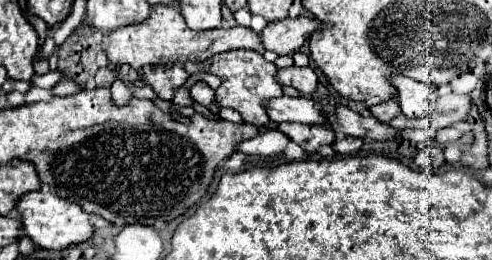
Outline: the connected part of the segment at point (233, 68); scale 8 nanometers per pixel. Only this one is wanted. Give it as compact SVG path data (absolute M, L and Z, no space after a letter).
M229 50L229 52L221 52L221 54L215 54L211 58L207 58L205 62L187 62L185 70L189 74L193 74L193 72L211 72L211 74L219 76L221 82L223 82L221 88L217 90L217 96L215 96L219 106L235 108L241 114L243 122L249 122L249 124L255 124L255 126L263 126L265 122L269 122L269 116L265 112L263 102L283 94L281 86L275 80L277 66L267 62L255 50Z

